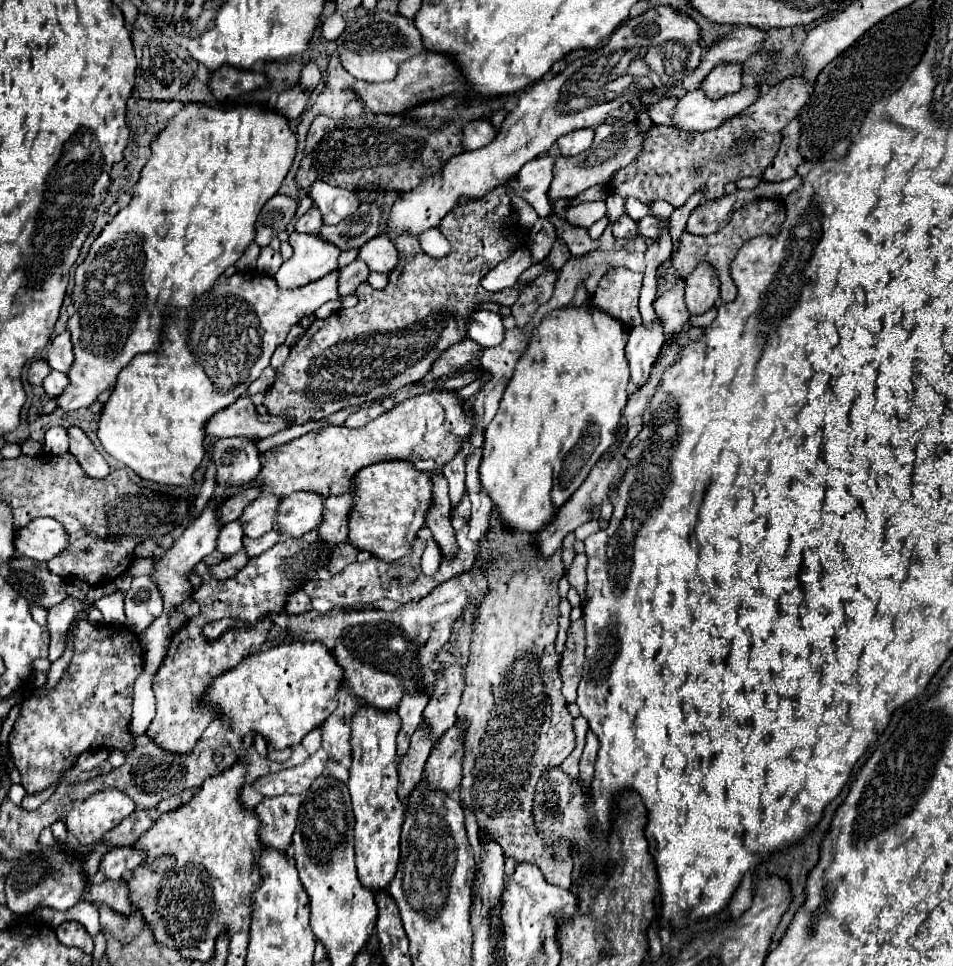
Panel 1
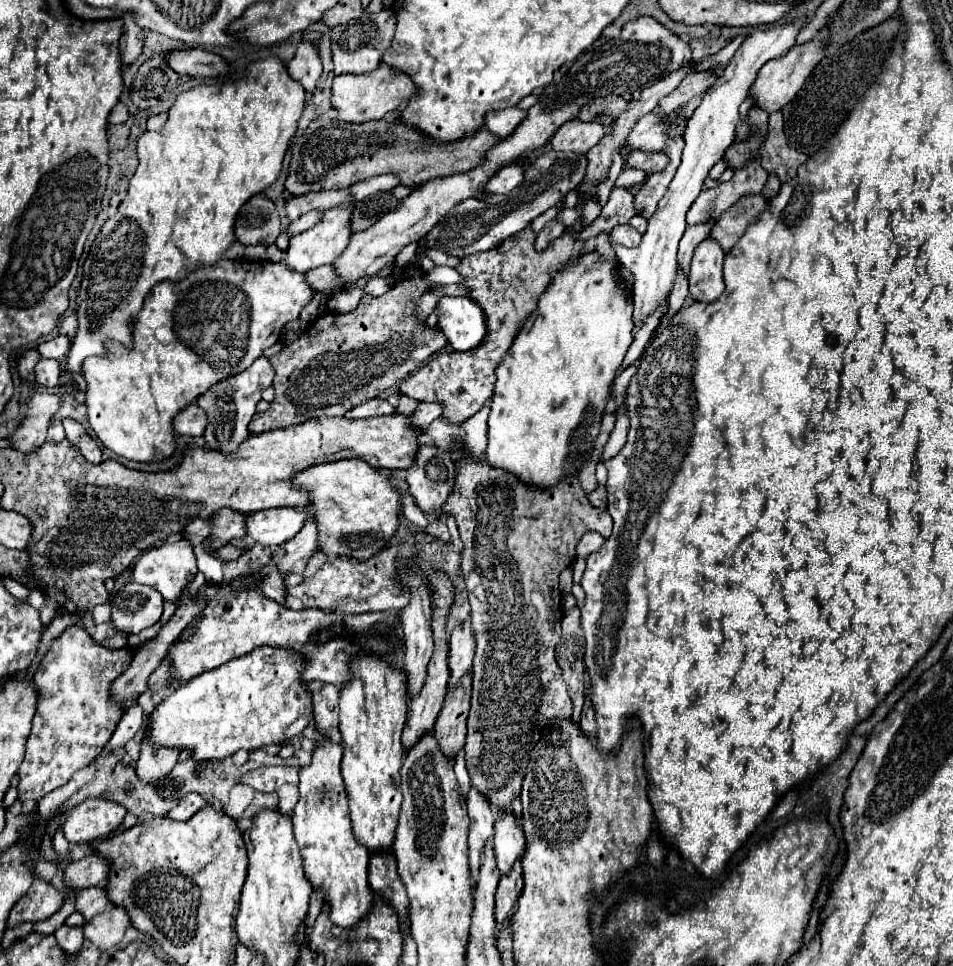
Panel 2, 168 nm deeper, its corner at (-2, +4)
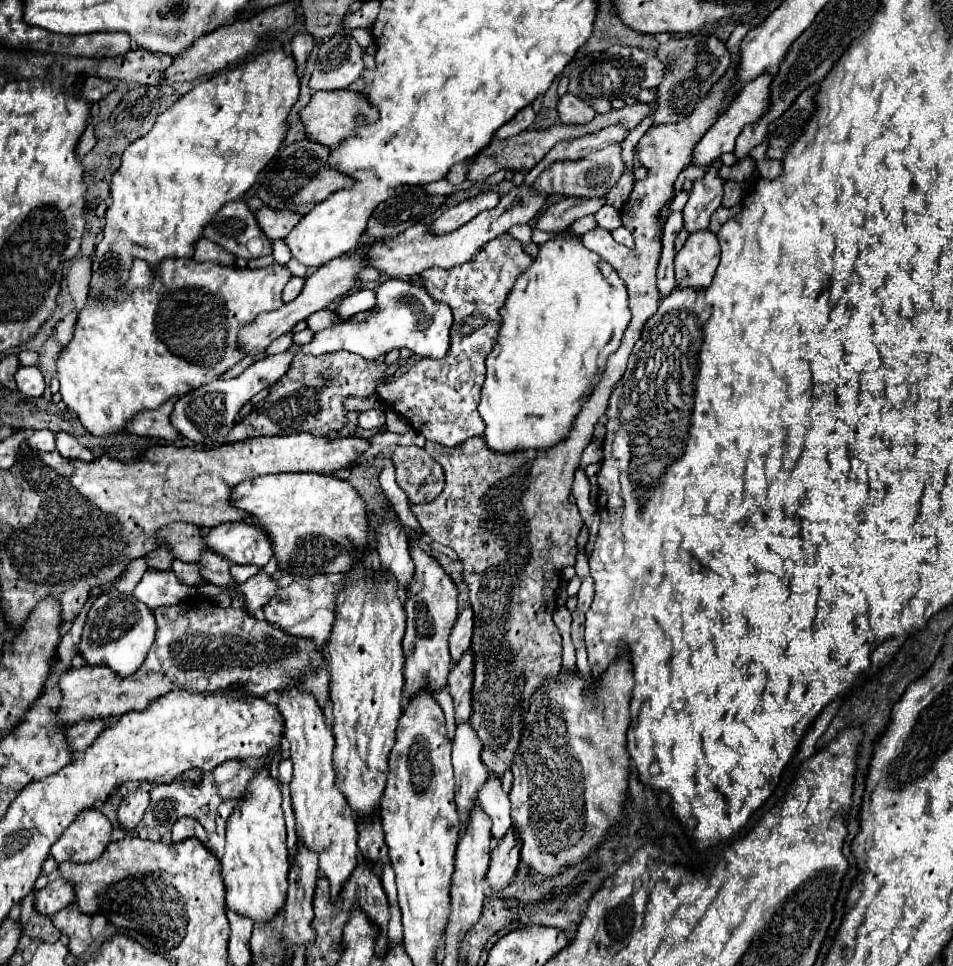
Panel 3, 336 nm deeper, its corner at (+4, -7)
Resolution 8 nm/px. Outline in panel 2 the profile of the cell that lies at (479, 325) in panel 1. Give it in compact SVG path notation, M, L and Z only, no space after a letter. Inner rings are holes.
M442 297L438 327L456 351L470 351L484 343L488 321L484 309L464 297Z

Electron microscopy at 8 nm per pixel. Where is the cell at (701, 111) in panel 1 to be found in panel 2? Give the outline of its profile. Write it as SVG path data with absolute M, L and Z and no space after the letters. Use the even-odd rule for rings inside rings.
M648 113L644 115L628 135L626 145L630 149L644 149L644 151L660 151L664 143L668 143L668 127L664 129L664 119L668 115L656 115Z

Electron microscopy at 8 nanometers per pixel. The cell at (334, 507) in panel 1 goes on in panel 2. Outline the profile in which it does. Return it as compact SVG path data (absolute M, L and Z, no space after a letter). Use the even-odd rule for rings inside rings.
M308 519L304 523L304 527L300 529L300 533L290 539L288 543L282 545L286 549L286 557L282 561L278 561L278 571L304 571L304 567L308 565L310 557L318 551L318 523L316 519Z

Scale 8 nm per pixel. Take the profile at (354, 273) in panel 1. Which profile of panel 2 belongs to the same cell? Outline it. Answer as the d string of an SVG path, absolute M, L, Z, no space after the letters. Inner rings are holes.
M324 265L324 267L312 269L312 271L306 273L304 279L316 291L324 291L326 297L330 297L334 291L340 289L340 287L336 287L336 283L340 283L340 279L336 279L336 273L334 273L332 265Z

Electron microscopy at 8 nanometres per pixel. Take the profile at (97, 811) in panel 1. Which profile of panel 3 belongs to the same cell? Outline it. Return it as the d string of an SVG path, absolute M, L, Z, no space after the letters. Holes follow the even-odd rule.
M98 808L82 810L82 814L78 814L78 818L52 844L50 856L56 862L96 860L106 850L110 842L110 832L112 824Z

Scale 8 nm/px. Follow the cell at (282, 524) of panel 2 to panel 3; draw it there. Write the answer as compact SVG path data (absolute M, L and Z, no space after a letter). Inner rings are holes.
M228 522L210 528L204 538L208 550L228 558L232 564L266 566L272 558L272 544L264 530L246 522Z

